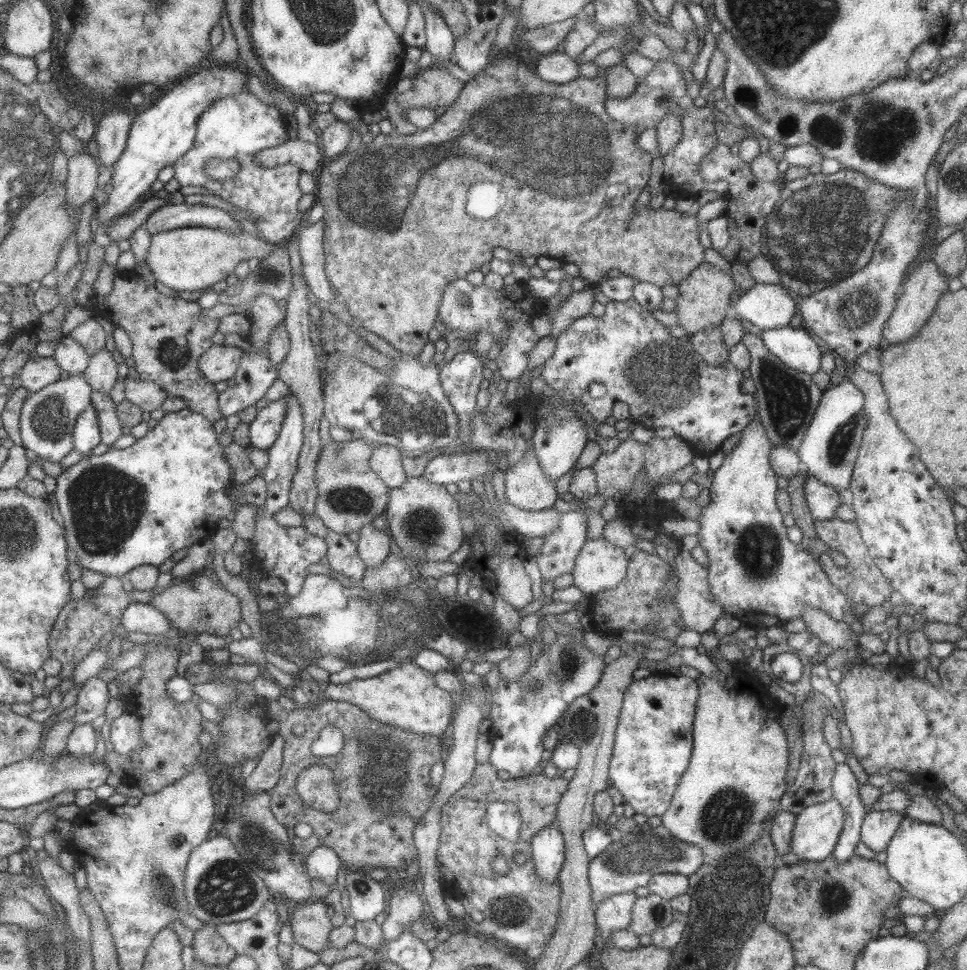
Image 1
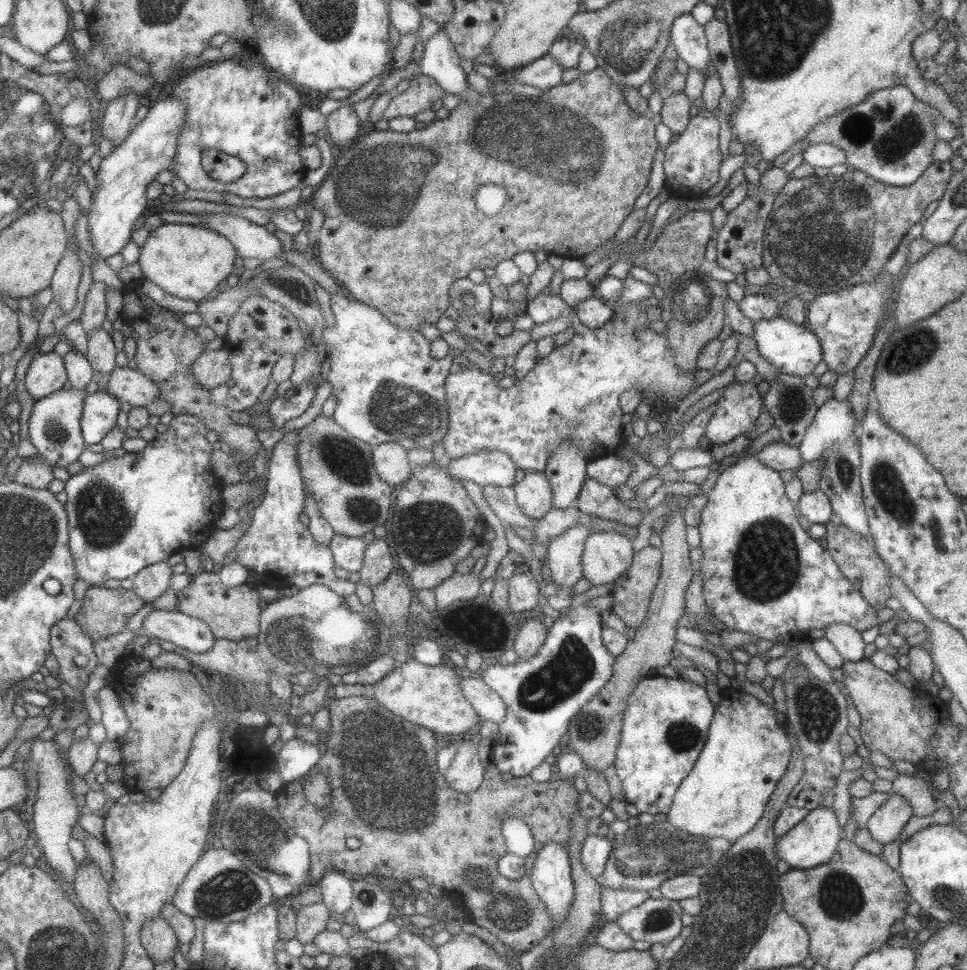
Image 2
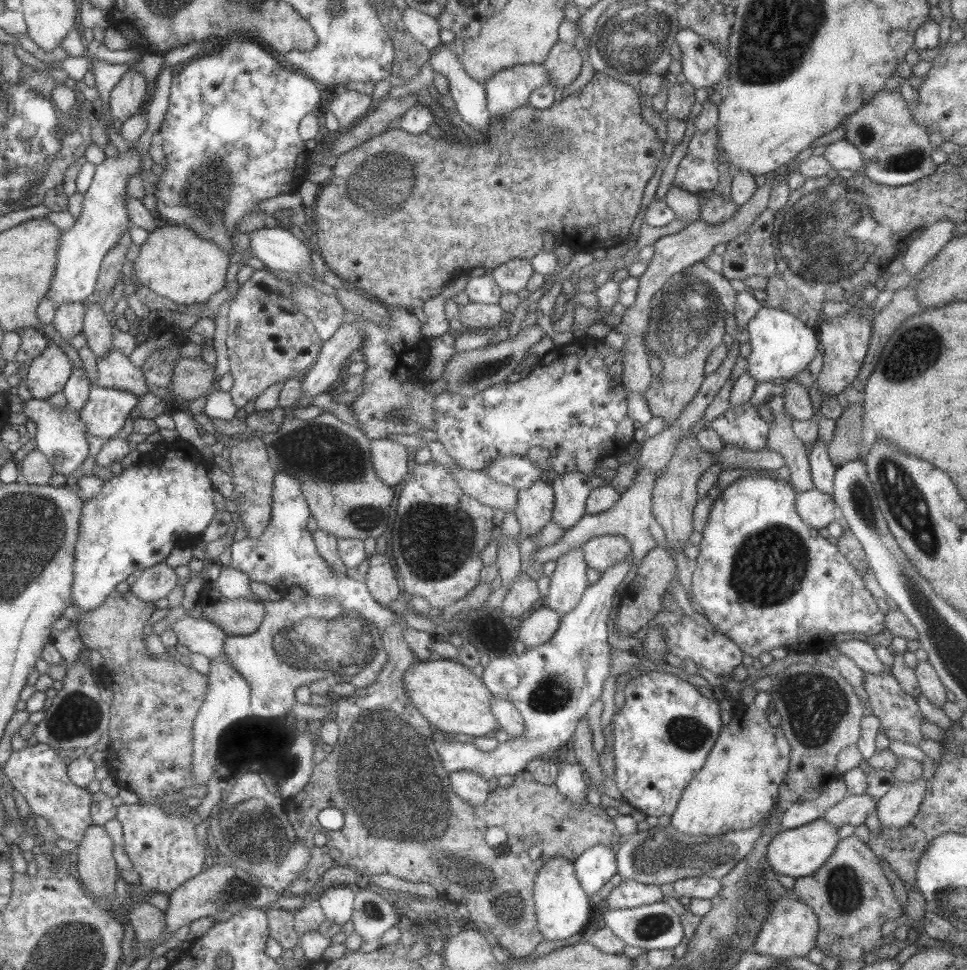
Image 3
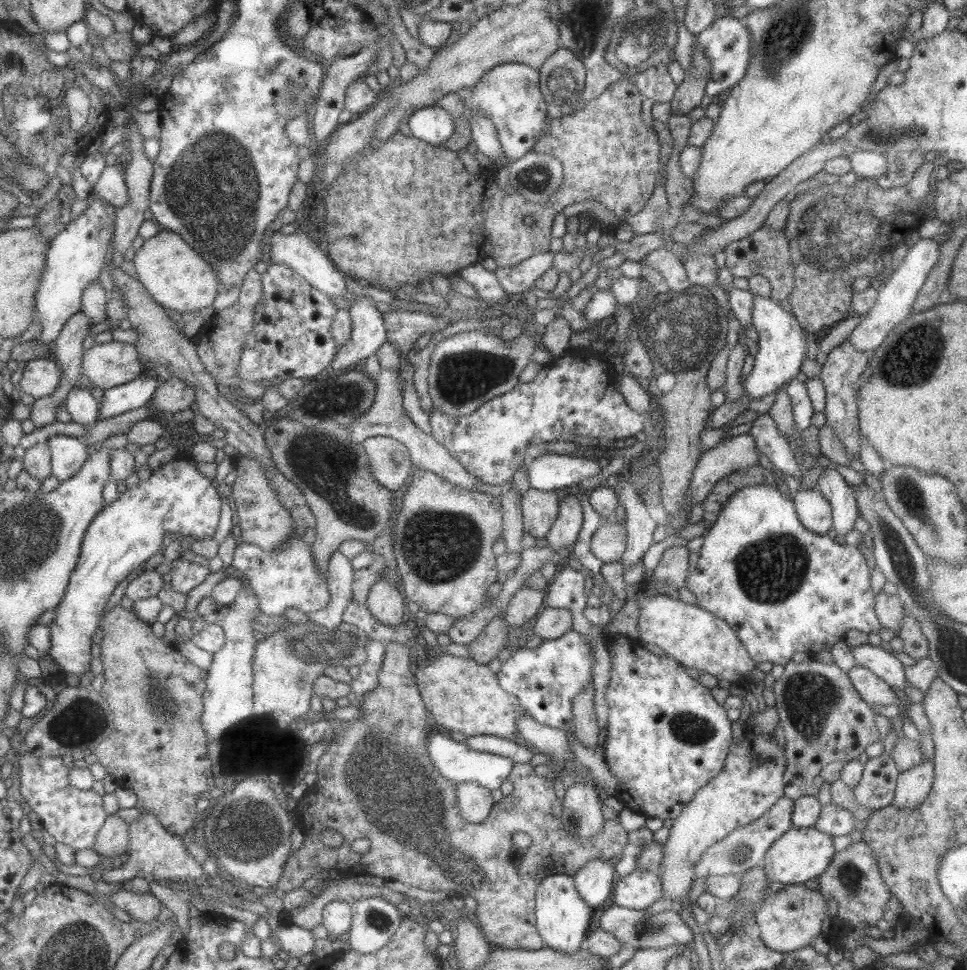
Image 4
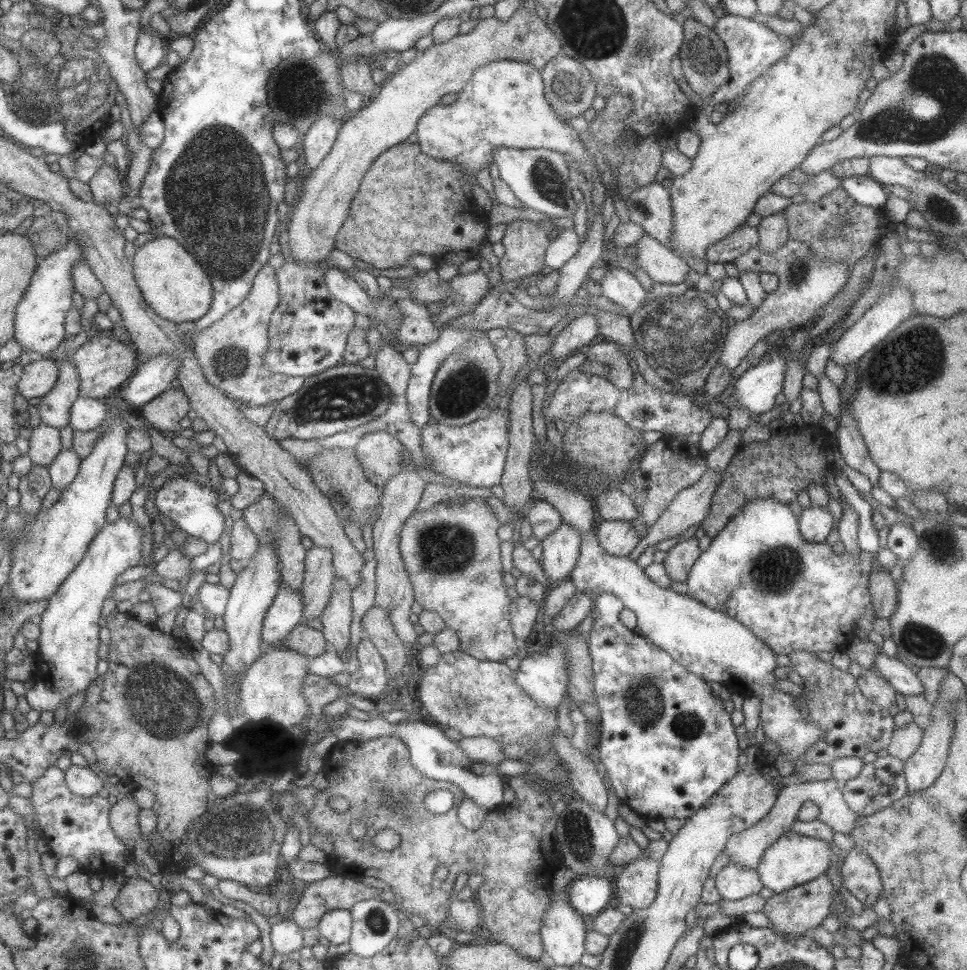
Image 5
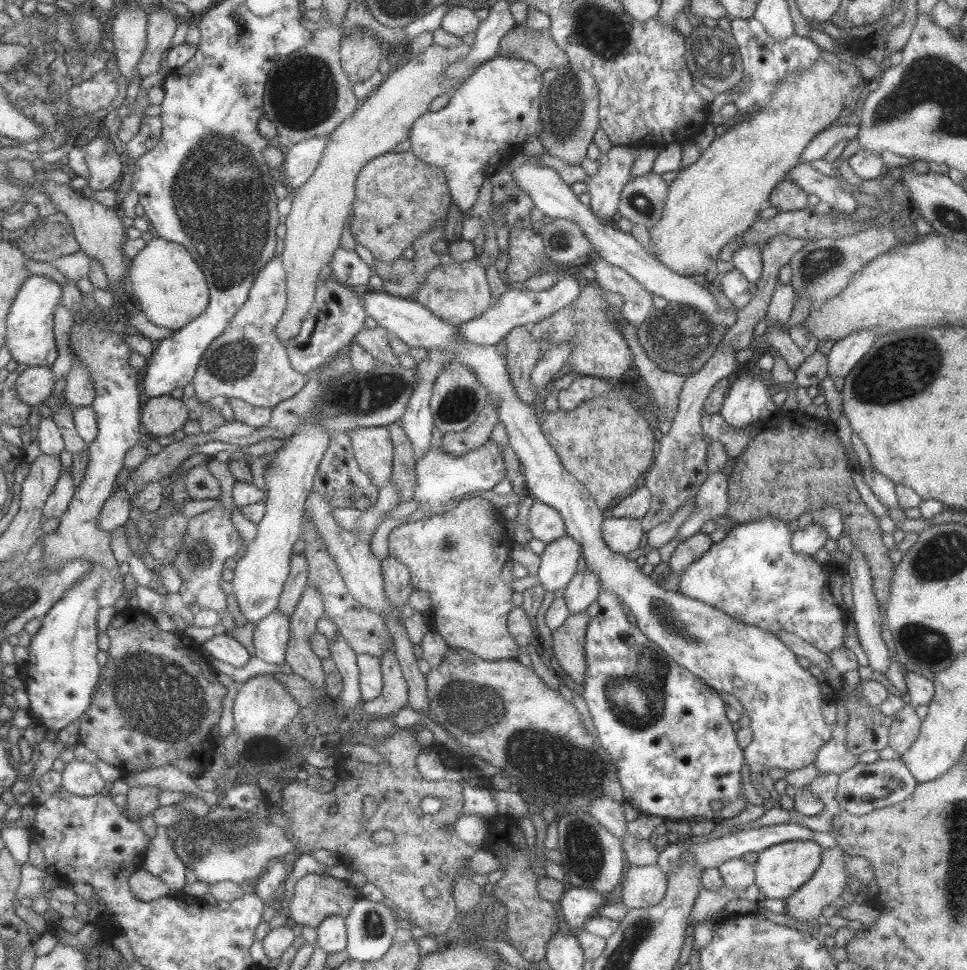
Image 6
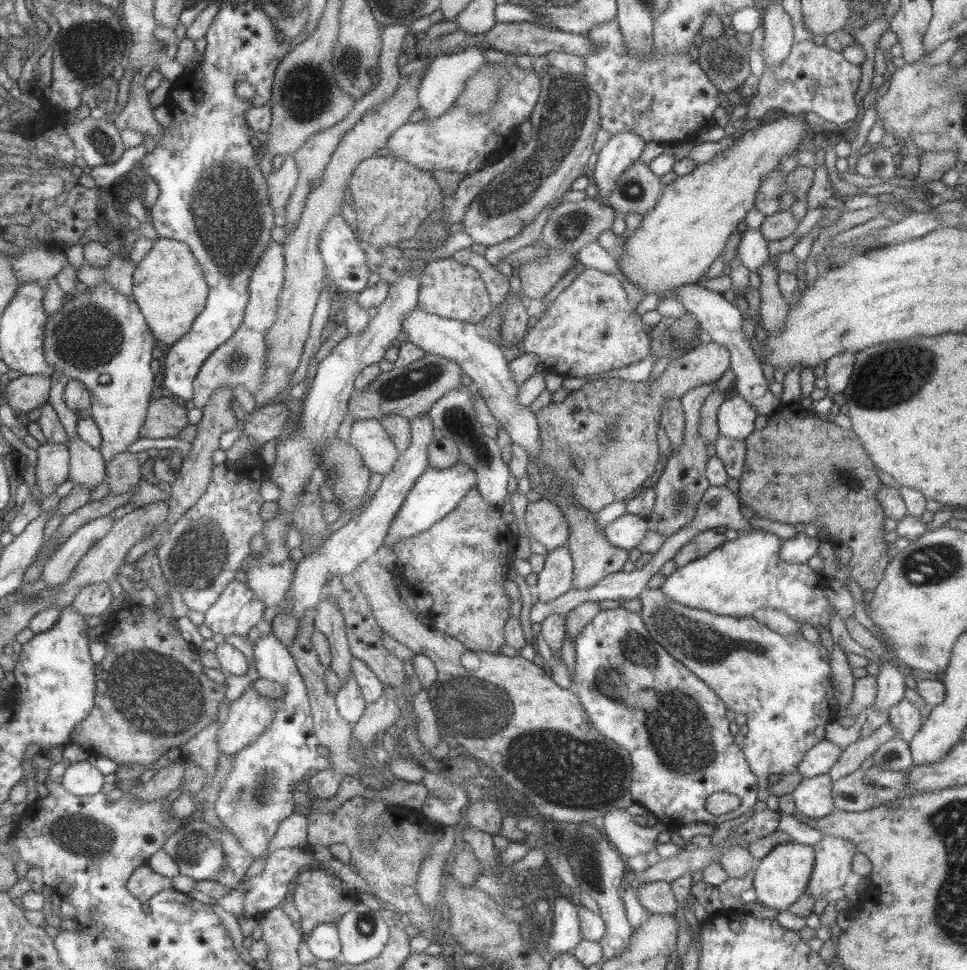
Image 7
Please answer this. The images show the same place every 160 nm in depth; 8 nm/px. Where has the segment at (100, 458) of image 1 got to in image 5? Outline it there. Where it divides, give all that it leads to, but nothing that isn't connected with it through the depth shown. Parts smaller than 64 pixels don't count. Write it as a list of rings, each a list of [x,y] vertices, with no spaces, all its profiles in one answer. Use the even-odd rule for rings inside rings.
[[[189,478],[167,479],[155,493],[154,505],[167,525],[176,525],[193,538],[204,540],[209,545],[217,541],[225,526],[224,516],[217,508],[218,494]],[[117,517],[113,522],[106,522],[91,538],[83,558],[77,563],[77,566],[73,567],[61,586],[58,586],[57,593],[47,600],[47,608],[36,620],[40,629],[40,636],[37,639],[39,649],[36,657],[45,664],[43,668],[39,668],[41,672],[37,673],[41,681],[43,678],[47,680],[47,685],[39,681],[25,692],[25,699],[31,709],[40,713],[52,713],[61,702],[67,700],[72,694],[85,692],[87,686],[90,686],[91,682],[99,677],[96,665],[99,660],[97,647],[100,642],[98,638],[100,627],[97,625],[97,621],[101,617],[102,604],[108,598],[107,595],[115,584],[117,576],[123,570],[127,570],[130,566],[135,566],[141,561],[141,536],[143,536],[143,530],[137,525],[133,517]]]

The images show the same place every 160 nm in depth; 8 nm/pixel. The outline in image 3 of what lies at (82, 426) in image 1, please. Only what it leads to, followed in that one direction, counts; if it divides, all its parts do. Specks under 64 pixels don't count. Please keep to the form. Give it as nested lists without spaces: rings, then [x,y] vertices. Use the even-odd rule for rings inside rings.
[[[91,385],[85,406],[78,412],[86,434],[104,440],[117,436],[125,418],[139,402],[132,392]]]

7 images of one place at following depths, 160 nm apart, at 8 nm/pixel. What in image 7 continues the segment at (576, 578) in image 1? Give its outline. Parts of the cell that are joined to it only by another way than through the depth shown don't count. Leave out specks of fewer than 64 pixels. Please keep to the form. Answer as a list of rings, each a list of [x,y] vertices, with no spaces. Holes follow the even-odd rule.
[[[623,513],[606,525],[602,531],[604,539],[611,546],[629,551],[638,546],[638,542],[644,537],[647,529],[646,518]]]

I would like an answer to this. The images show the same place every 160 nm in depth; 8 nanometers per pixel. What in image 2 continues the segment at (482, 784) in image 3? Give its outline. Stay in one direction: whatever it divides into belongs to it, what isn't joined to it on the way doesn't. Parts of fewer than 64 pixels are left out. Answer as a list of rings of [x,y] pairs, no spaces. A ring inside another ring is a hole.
[[[461,740],[456,746],[457,752],[442,775],[453,790],[466,796],[481,784],[485,770],[477,756],[475,744]]]

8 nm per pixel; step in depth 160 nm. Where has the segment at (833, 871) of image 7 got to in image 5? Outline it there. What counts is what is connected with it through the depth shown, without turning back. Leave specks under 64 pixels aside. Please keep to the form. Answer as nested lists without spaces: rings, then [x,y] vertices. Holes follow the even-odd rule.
[[[823,873],[810,882],[774,893],[765,899],[762,911],[766,913],[770,928],[782,936],[799,936],[809,928],[820,926],[821,921],[830,913],[829,904],[835,894],[830,882],[829,877]]]

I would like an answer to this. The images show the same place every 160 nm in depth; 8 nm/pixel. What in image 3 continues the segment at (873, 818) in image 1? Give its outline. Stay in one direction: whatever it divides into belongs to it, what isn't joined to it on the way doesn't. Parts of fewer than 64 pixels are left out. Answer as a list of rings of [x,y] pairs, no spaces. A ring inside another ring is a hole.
[[[920,778],[915,782],[900,782],[894,784],[876,800],[876,818],[880,822],[882,828],[903,828],[907,823],[912,821],[915,813],[918,811],[918,806],[923,800],[925,791],[929,786],[929,781]]]

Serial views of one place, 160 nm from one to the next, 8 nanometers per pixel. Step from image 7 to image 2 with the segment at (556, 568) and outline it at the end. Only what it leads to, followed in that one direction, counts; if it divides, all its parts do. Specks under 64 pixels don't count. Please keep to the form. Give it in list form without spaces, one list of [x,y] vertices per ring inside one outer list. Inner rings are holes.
[[[561,441],[546,458],[542,473],[547,477],[552,490],[552,506],[565,508],[574,503],[585,480],[587,458],[571,441]]]

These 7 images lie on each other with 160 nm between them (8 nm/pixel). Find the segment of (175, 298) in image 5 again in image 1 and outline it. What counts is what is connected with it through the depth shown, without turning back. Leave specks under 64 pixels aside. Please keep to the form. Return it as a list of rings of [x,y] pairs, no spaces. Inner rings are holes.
[[[206,226],[179,227],[151,235],[145,261],[154,279],[173,291],[200,291],[233,274],[242,260],[269,256],[273,245],[244,231],[230,233]]]

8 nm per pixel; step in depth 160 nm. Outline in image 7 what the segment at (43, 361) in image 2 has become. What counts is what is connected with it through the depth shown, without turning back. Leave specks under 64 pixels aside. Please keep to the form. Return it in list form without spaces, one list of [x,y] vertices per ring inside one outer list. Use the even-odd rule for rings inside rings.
[[[20,375],[11,379],[5,388],[5,402],[15,412],[28,412],[37,409],[45,403],[49,394],[49,377],[36,375]]]

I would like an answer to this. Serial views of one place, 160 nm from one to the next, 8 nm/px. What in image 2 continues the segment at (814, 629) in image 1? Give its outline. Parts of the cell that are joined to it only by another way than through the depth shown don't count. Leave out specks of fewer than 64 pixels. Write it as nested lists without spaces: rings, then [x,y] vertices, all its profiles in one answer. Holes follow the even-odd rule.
[[[845,624],[825,626],[823,637],[833,644],[835,651],[842,656],[843,661],[863,660],[863,650],[866,644],[855,628]]]

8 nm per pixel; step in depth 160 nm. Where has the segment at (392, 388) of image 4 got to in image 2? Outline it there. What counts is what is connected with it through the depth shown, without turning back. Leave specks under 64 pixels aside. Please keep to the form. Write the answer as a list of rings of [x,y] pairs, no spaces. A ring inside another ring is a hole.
[[[489,484],[483,486],[481,490],[489,508],[503,524],[534,530],[537,520],[529,518],[520,511],[511,486],[500,487]]]

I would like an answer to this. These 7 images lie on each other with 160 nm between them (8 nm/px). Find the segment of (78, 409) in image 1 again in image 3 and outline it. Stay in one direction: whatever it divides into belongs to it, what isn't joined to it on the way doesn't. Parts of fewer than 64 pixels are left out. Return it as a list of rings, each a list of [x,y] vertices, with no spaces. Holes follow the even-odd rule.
[[[33,398],[25,402],[21,413],[35,423],[35,448],[47,457],[55,473],[67,476],[81,466],[83,460],[89,459],[87,439],[85,439],[86,430],[78,412],[73,412],[67,405],[63,408],[55,408],[46,400]]]

